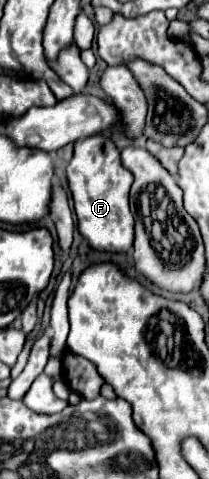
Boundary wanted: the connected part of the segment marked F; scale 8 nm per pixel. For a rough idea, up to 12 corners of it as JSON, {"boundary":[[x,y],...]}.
{"boundary":[[78,140],[66,174],[82,238],[128,252],[132,174],[114,142]]}

